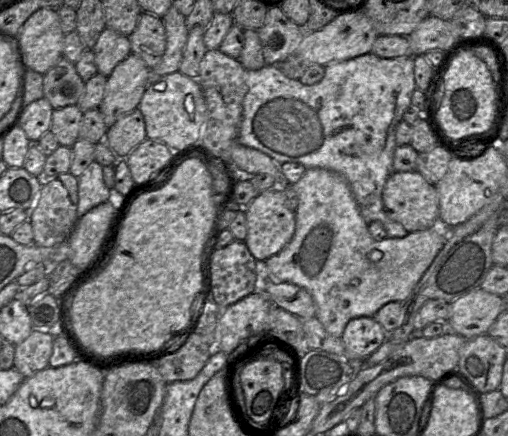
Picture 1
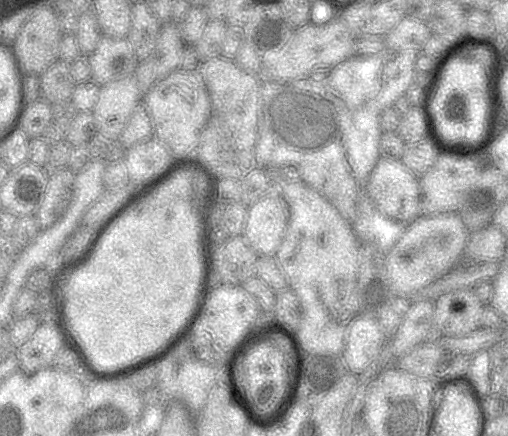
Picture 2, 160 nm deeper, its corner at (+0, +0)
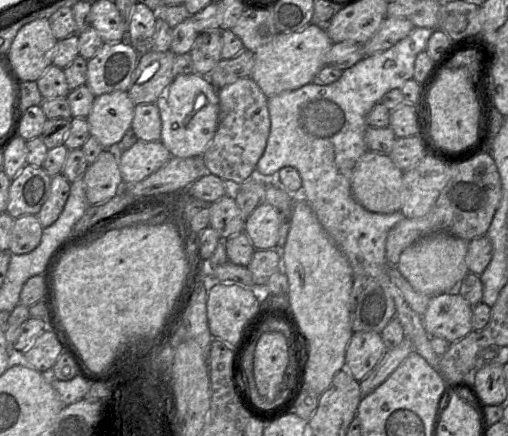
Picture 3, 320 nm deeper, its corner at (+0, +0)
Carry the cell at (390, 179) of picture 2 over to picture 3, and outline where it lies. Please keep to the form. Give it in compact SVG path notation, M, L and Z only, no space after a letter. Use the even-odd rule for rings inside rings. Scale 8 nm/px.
M367 150L357 161L351 178L355 200L375 213L393 213L402 206L403 171L389 157Z

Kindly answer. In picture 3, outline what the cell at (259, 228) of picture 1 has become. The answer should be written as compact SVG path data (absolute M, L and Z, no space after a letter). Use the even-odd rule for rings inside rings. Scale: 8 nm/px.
M267 202L259 204L246 218L244 232L256 250L277 249L278 209Z

